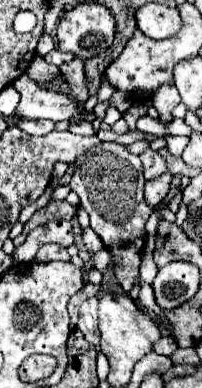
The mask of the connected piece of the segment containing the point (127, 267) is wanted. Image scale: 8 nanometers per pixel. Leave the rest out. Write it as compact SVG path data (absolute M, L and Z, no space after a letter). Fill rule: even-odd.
M104 142L100 146L94 146L84 158L78 158L74 164L78 164L70 188L80 196L80 206L90 214L90 226L92 230L102 238L104 246L114 254L116 260L116 278L120 286L128 292L132 284L140 282L140 304L154 310L160 320L168 326L162 310L158 308L154 300L152 286L144 284L138 276L140 268L140 256L144 248L144 224L148 216L152 214L152 208L144 202L144 174L142 174L142 162L136 154L130 154L122 144L116 142Z

